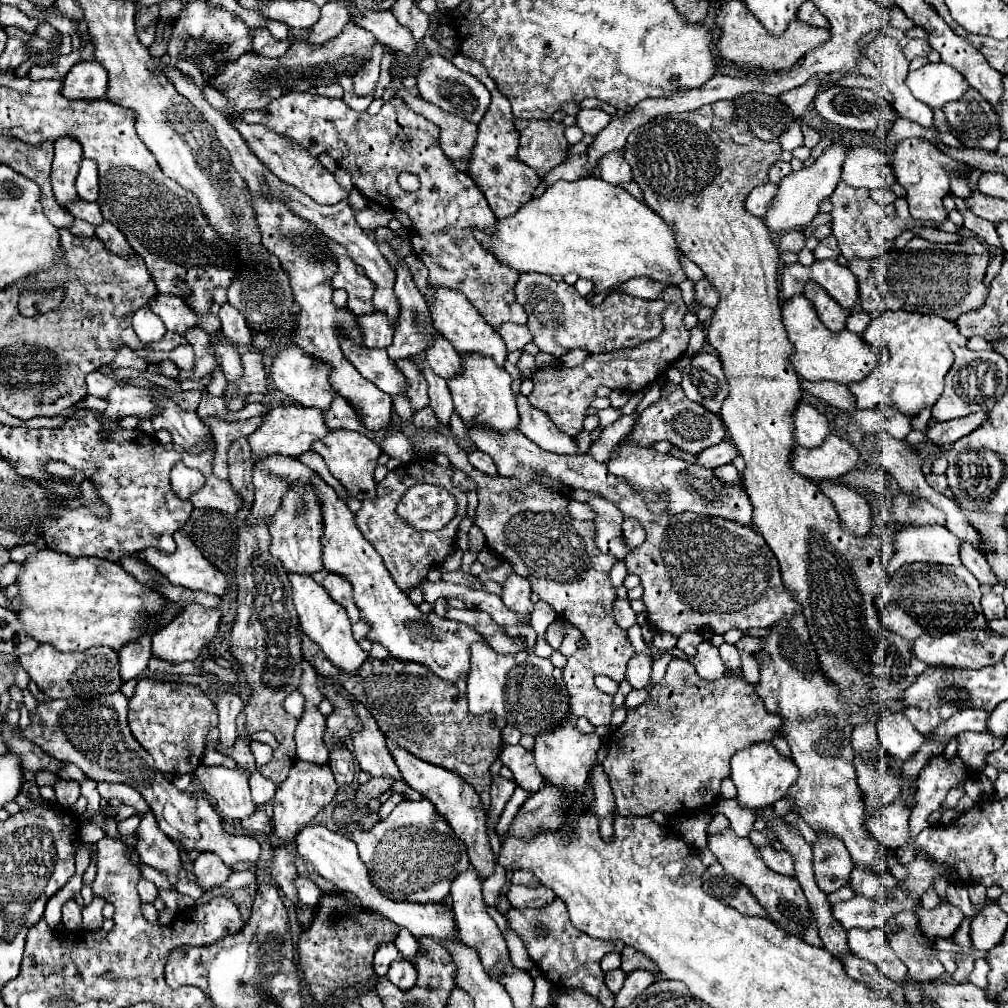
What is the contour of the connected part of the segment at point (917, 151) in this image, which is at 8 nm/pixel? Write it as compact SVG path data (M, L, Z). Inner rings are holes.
M906 138L902 140L894 156L888 160L894 176L898 182L906 188L908 192L908 206L910 206L910 216L920 218L920 220L934 220L934 222L946 222L948 212L944 210L942 198L950 194L950 174L948 174L948 164L956 164L956 170L966 170L964 162L956 162L942 154L932 142L924 138Z

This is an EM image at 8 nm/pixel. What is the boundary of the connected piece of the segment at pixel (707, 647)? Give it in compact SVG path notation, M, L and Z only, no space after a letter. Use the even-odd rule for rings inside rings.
M702 642L698 646L698 654L692 658L696 672L702 680L720 680L726 670L722 670L722 658L718 658L718 650L710 642Z

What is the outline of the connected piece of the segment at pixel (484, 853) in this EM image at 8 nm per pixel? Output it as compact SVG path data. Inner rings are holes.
M386 738L386 748L392 754L392 758L394 758L402 778L408 782L408 786L412 790L420 792L422 798L430 800L436 806L436 810L448 820L454 834L464 842L466 852L470 856L470 864L478 870L480 878L486 880L488 876L492 876L494 868L496 868L496 860L494 860L494 852L492 852L492 846L490 846L488 836L486 836L486 826L484 826L486 824L486 812L478 810L478 796L474 794L474 790L470 790L470 784L462 782L462 778L450 770L438 768L434 764L428 764L428 762L412 756L408 750L400 748L390 738Z

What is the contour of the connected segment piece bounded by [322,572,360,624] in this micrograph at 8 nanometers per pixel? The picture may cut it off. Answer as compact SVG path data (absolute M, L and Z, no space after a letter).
M330 572L330 574L324 578L322 586L328 590L328 594L330 594L340 606L346 608L350 622L354 624L354 614L360 614L360 610L356 608L356 604L354 604L354 600L352 600L352 586L350 586L350 582L348 582L346 578L340 578L340 574Z

